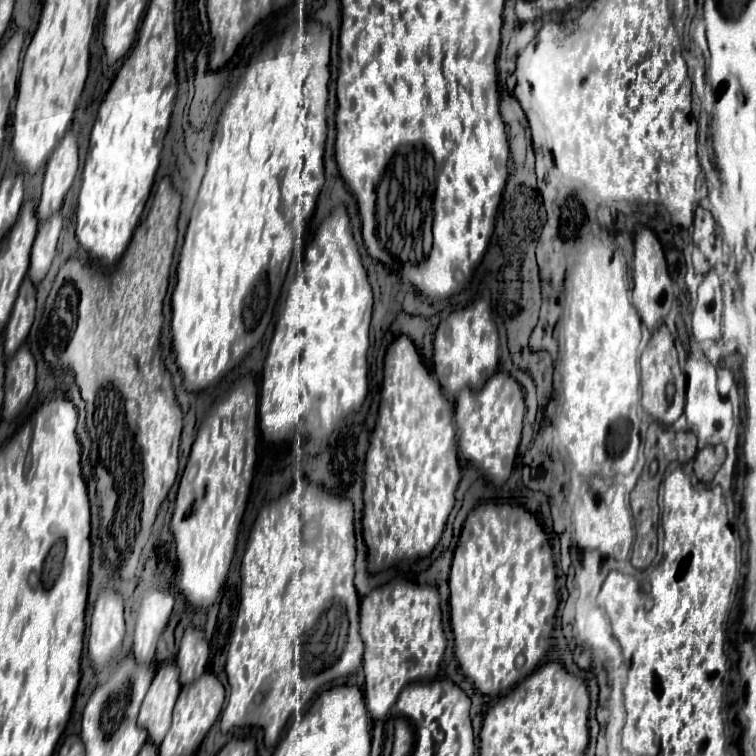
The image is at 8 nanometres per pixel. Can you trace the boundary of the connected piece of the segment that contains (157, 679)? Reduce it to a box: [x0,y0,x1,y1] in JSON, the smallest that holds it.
[138,662,182,746]

